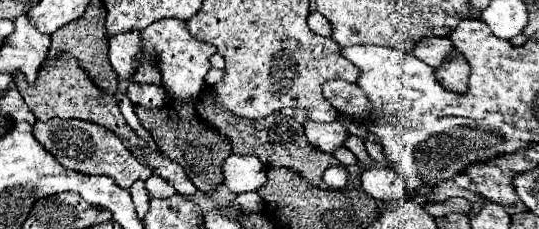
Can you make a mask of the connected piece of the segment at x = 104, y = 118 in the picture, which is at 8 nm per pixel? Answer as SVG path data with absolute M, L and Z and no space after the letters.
M61 56L57 58L57 62L53 60L51 66L49 62L43 62L39 74L37 74L37 80L33 82L33 86L29 86L25 82L25 78L21 74L17 74L17 86L19 86L19 92L23 96L23 100L27 102L29 110L33 112L33 116L41 122L45 120L51 120L51 118L79 118L79 120L89 120L89 122L95 122L95 124L101 124L103 128L115 132L119 138L125 138L125 140L131 140L135 146L145 146L143 140L137 138L137 134L133 132L131 126L127 126L123 114L119 112L119 106L117 106L117 100L113 94L107 94L103 90L99 90L91 80L89 76L77 66L77 60L73 56Z

